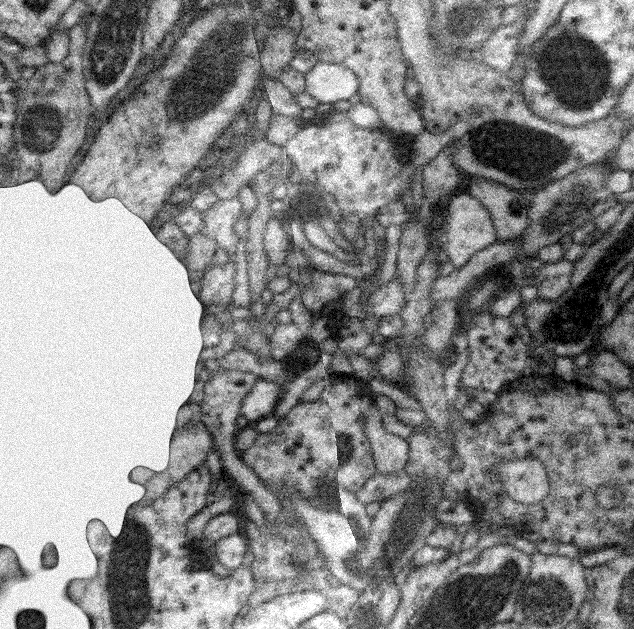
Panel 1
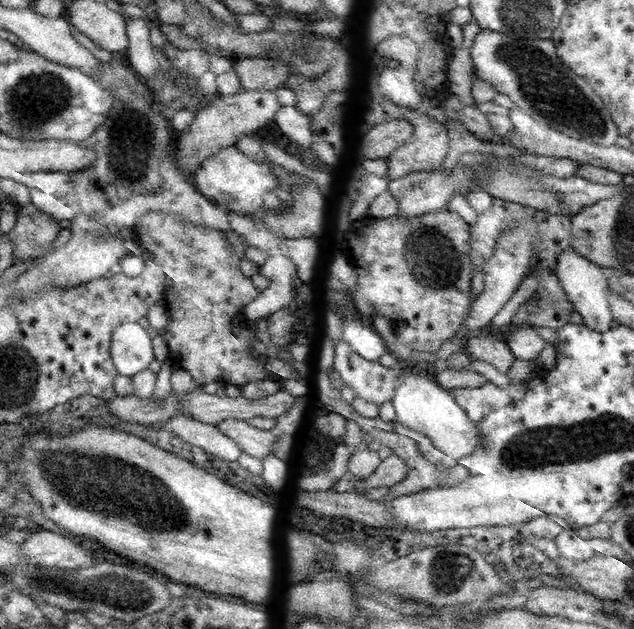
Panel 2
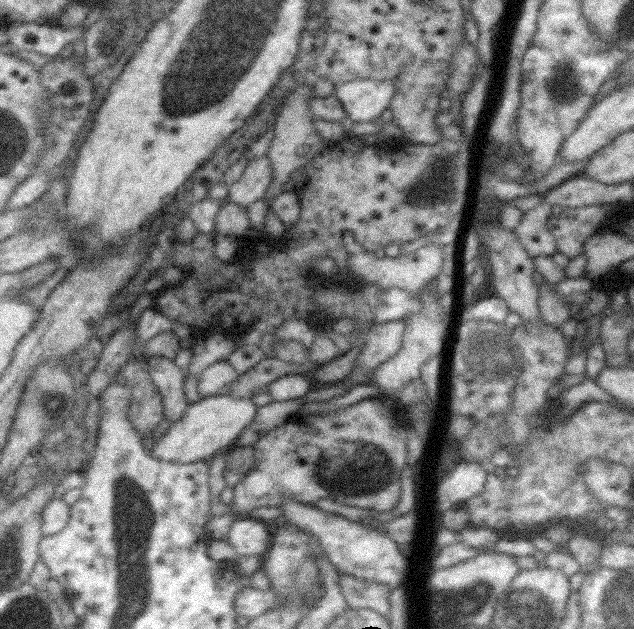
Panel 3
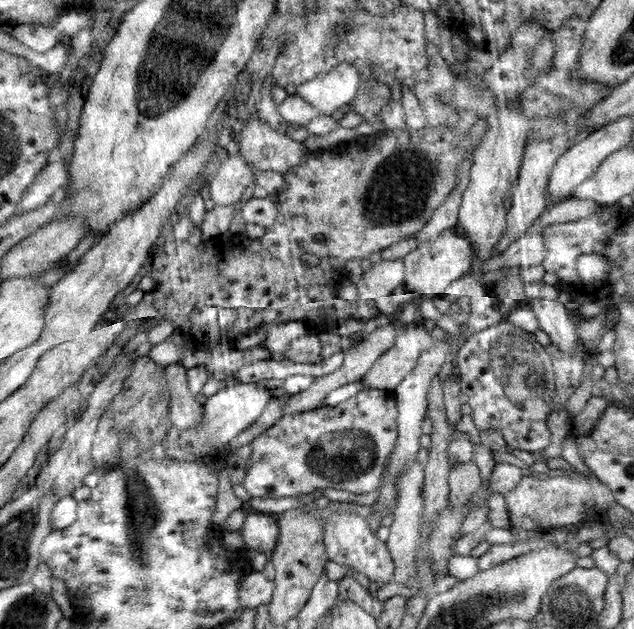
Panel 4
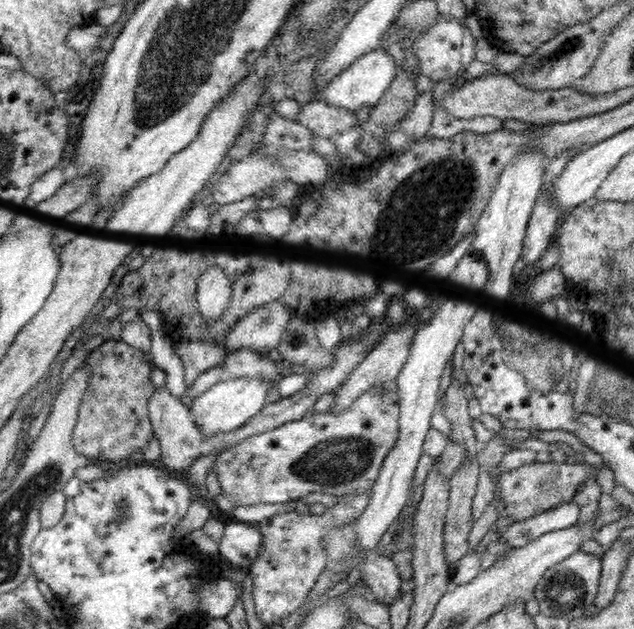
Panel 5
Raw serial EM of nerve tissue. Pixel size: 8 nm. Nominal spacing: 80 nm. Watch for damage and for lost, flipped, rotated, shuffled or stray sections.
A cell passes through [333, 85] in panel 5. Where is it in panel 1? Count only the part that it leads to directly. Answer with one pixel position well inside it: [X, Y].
[326, 83]

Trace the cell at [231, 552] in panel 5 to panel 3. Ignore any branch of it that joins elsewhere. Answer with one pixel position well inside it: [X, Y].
[247, 537]

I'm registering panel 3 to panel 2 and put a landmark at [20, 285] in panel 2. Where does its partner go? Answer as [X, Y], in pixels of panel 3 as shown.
[448, 13]

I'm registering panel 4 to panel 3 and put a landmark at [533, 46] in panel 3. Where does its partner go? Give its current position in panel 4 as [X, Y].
[543, 66]

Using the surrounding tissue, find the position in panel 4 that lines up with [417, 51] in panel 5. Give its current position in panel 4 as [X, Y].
[386, 51]

